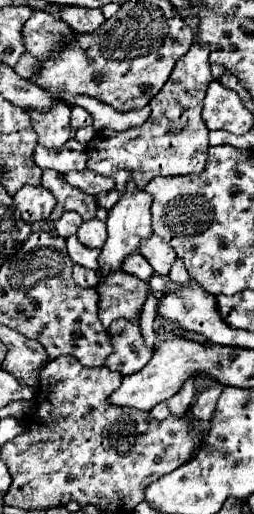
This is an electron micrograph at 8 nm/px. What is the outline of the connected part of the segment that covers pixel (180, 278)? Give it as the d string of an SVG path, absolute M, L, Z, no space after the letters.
M177 259L177 261L173 263L171 273L169 273L169 279L171 279L175 285L187 285L187 283L191 281L191 279L189 279L189 273L187 273L187 269L185 269L185 265L183 265L181 259Z

